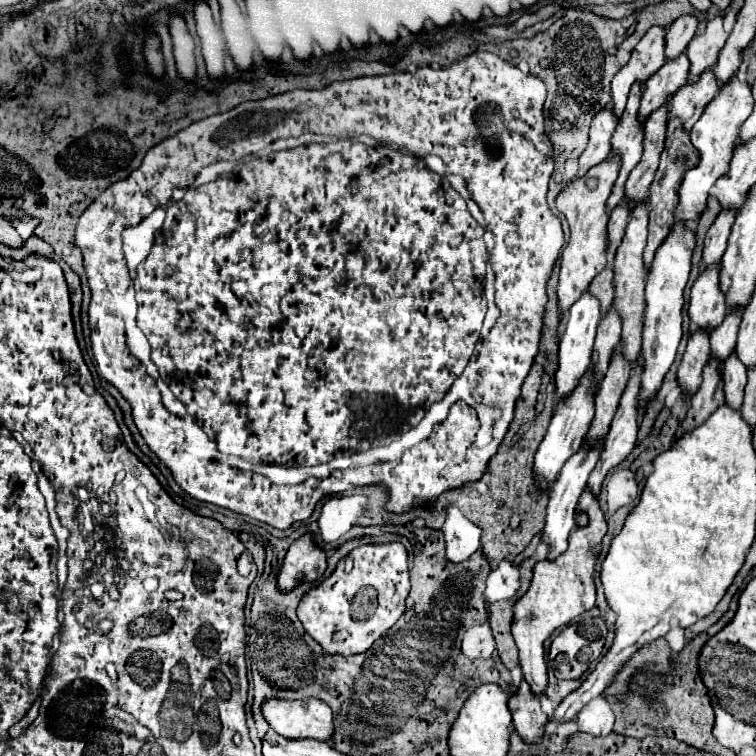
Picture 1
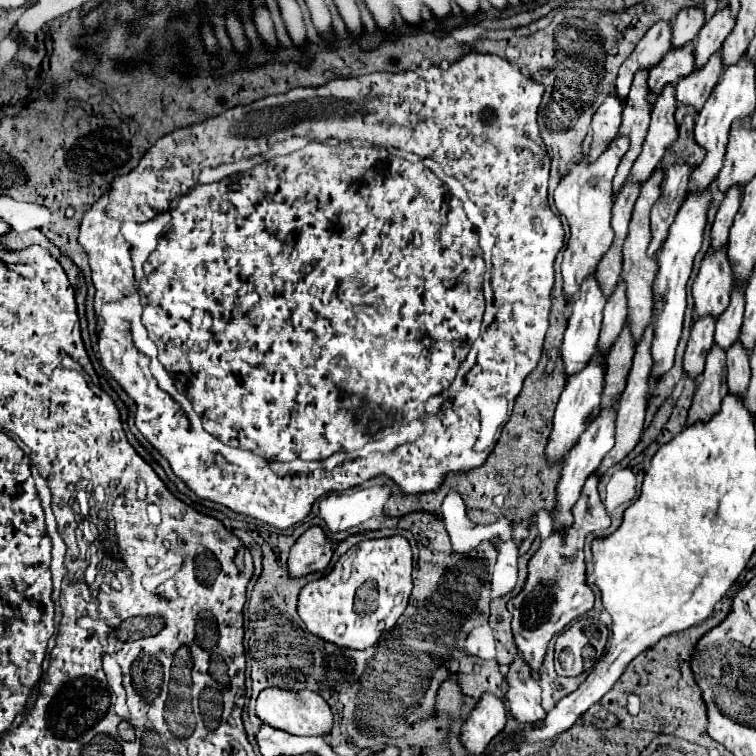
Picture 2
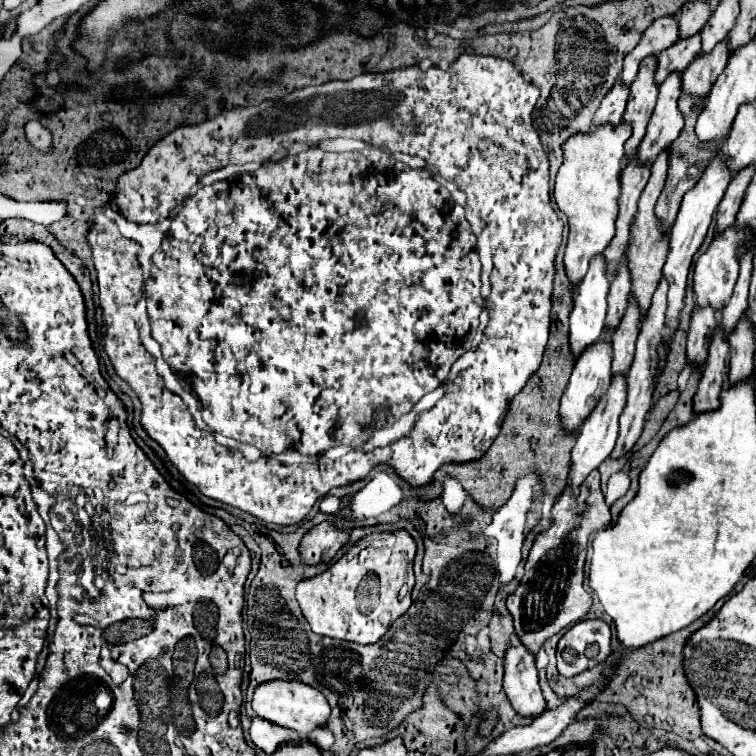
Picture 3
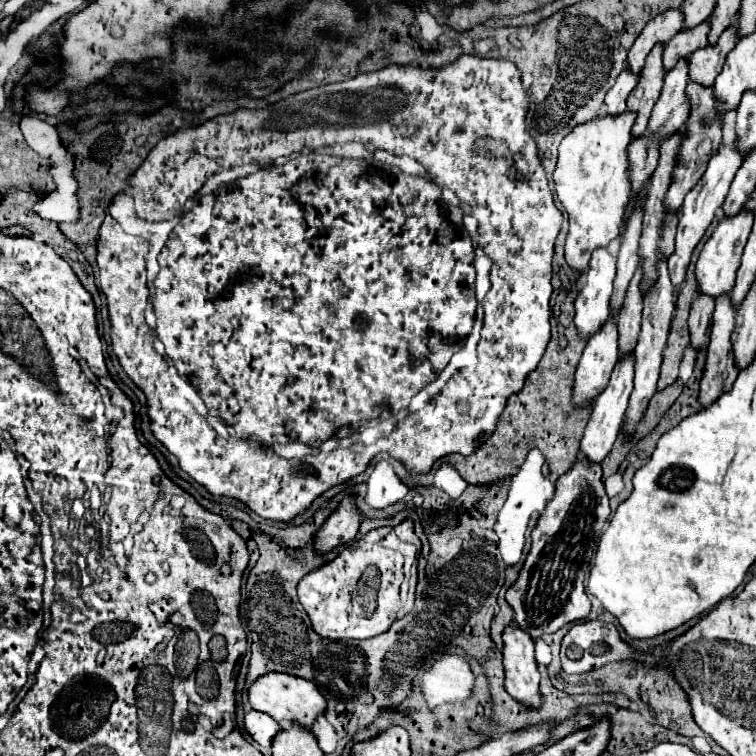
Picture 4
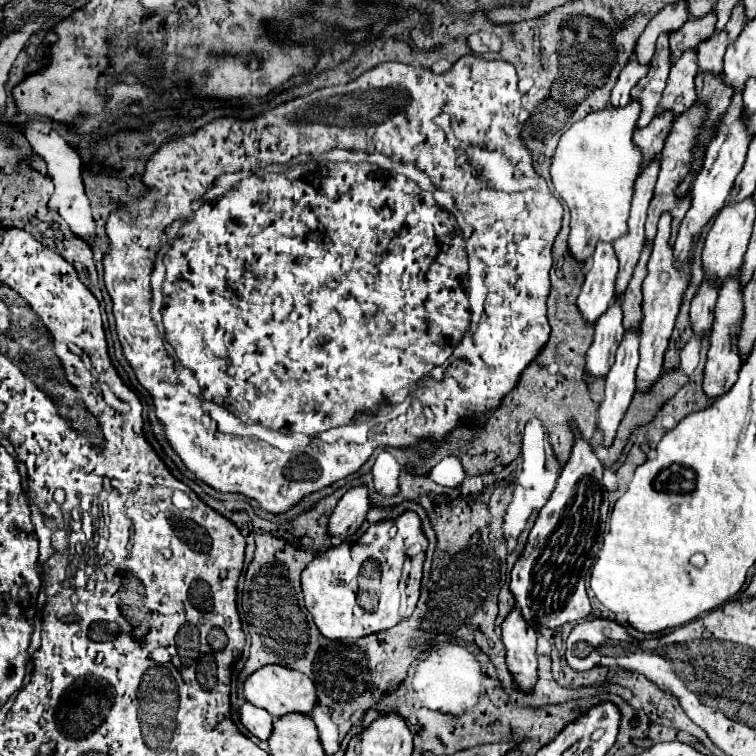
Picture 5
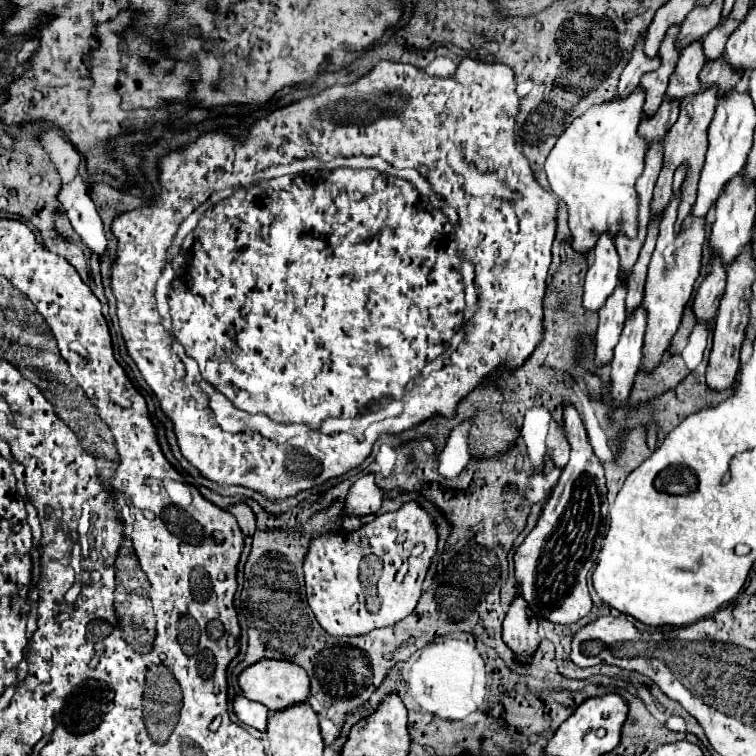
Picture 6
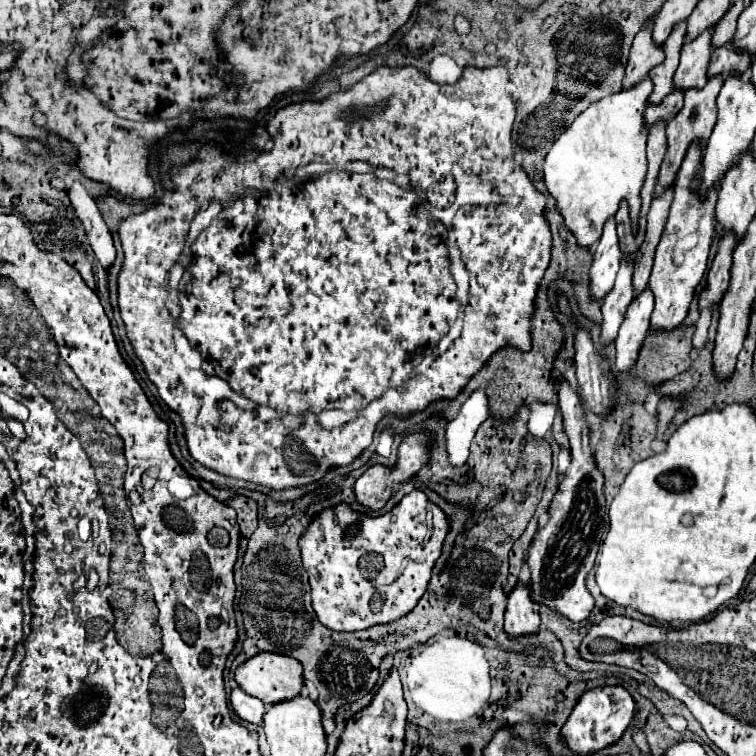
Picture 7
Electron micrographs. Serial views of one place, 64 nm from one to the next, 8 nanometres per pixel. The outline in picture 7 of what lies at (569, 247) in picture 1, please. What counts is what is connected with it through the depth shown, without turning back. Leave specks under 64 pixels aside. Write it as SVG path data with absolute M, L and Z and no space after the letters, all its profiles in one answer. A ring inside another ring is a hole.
M646 78L632 90L620 90L592 104L560 134L544 160L546 188L556 198L566 228L584 248L600 238L606 220L618 212L622 200L628 202L632 234L638 232L640 186L644 182L648 138L644 110L650 92L652 82Z

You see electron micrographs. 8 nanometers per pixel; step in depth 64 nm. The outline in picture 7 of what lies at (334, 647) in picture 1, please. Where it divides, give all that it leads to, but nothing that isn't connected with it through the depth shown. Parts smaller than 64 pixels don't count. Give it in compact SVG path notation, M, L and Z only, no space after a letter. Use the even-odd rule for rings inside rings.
M414 490L384 516L372 518L356 514L346 504L340 504L332 510L324 510L308 524L300 538L302 562L308 572L312 608L326 628L356 632L394 622L412 612L426 592L434 562L442 552L442 542L448 532L448 518L440 508L434 510L432 526L428 526L426 516L428 500L422 490ZM374 594L382 594L384 598L376 614L370 606Z

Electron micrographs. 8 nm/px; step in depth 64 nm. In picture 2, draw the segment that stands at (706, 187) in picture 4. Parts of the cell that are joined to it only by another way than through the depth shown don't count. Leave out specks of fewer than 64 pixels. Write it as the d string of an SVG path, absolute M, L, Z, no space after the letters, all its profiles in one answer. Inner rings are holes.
M710 188L704 190L704 194L692 194L692 198L688 198L674 224L670 226L668 238L664 240L662 248L656 252L656 260L658 260L658 272L656 278L652 282L652 328L654 328L654 340L650 346L652 352L652 372L650 378L658 380L664 372L668 372L674 364L674 352L682 334L682 318L684 318L684 310L686 310L686 282L690 278L692 272L692 264L694 264L694 256L702 246L702 232L706 226L706 210L710 206L712 194Z

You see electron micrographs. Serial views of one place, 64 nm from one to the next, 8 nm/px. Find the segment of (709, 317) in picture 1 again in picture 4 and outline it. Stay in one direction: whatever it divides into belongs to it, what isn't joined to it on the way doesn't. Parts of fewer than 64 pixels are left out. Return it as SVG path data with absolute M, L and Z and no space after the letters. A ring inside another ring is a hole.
M740 212L736 218L722 218L720 224L716 226L714 234L710 240L704 244L698 262L696 262L696 280L698 280L698 292L712 296L714 300L732 292L734 280L736 280L736 270L740 266L742 250L748 242L748 234L752 230L752 220L754 216L750 212Z

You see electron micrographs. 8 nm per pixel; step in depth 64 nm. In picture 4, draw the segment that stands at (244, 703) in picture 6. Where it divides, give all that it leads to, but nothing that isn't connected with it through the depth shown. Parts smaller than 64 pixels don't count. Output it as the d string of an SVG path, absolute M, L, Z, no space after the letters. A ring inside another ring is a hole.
M256 710L248 712L244 722L246 722L248 734L250 734L260 746L264 746L264 748L270 748L272 740L274 740L276 734L282 730L280 724L276 724L272 718L268 718L266 714L260 714L260 712L256 712Z

